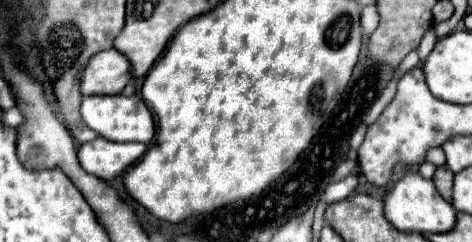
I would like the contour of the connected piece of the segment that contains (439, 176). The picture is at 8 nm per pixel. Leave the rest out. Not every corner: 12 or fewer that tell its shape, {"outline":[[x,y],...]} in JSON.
{"outline":[[438,167],[434,185],[438,193],[452,201],[452,171]]}

